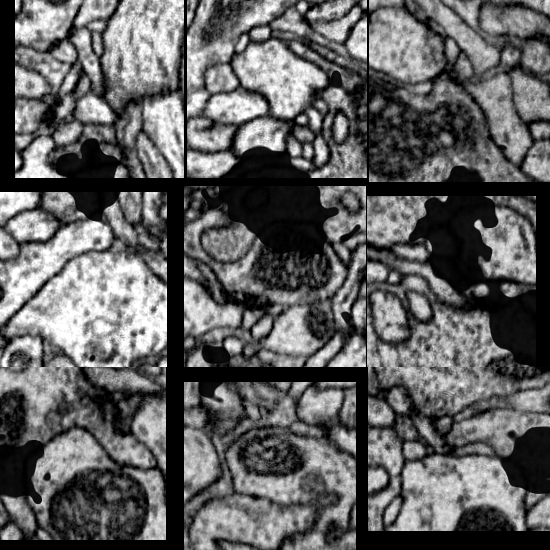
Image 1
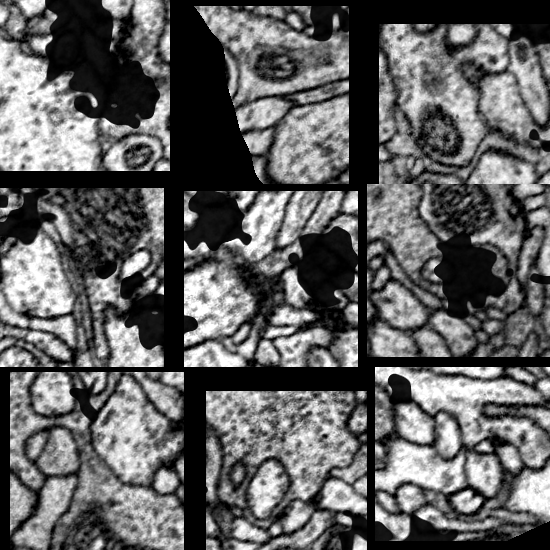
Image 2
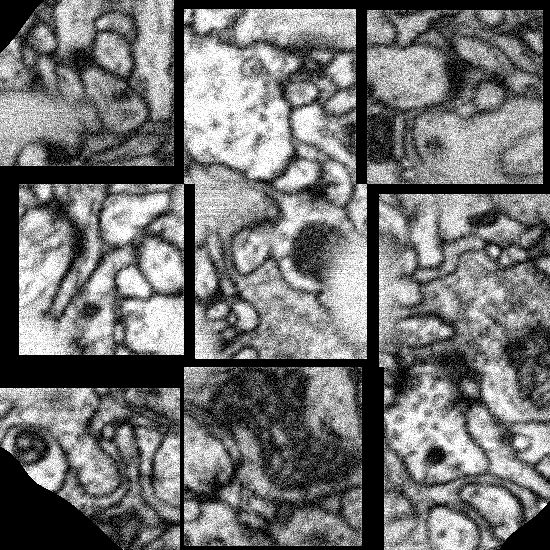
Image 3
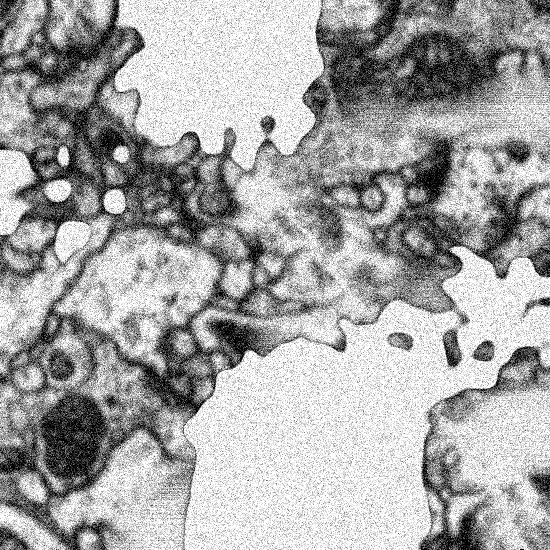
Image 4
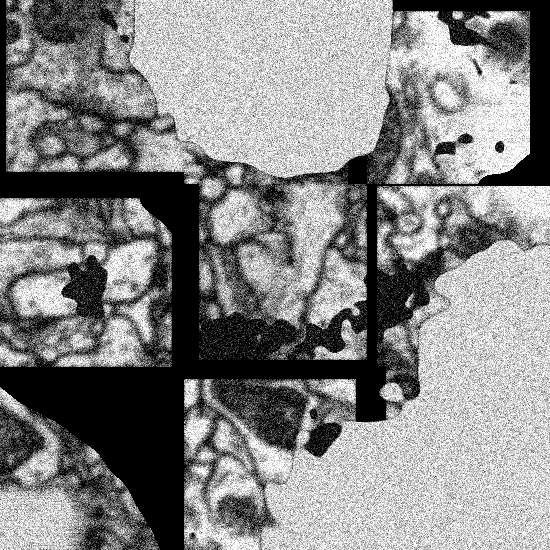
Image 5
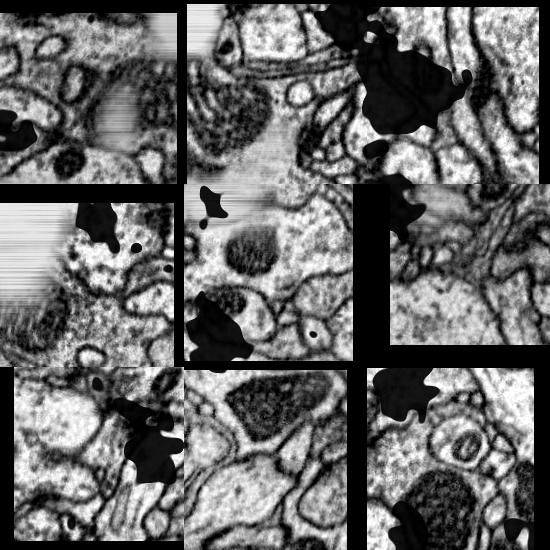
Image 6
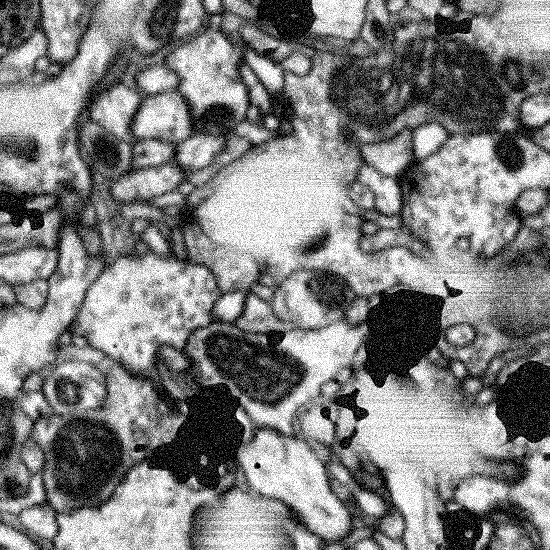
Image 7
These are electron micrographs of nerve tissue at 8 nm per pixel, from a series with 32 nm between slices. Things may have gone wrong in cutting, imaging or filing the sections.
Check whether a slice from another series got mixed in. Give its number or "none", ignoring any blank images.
none

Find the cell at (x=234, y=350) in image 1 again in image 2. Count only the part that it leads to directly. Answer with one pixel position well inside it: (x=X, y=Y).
(x=0, y=14)

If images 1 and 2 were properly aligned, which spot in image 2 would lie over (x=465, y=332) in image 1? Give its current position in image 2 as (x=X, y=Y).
(x=231, y=421)

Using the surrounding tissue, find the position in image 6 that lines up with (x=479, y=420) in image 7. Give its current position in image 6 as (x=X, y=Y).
(x=84, y=410)

